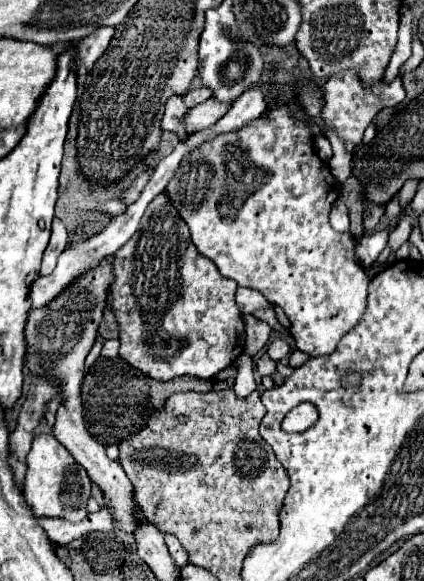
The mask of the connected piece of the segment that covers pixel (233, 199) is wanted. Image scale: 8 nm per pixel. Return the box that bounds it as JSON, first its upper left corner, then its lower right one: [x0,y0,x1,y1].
[166,104,370,358]

